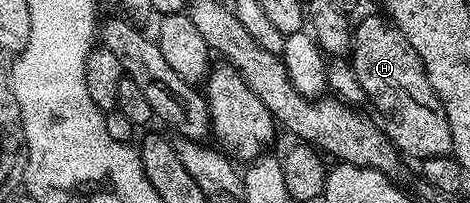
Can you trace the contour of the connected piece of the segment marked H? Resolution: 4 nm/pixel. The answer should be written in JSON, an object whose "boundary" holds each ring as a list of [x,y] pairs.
{"boundary":[[[385,16],[382,17],[366,17],[352,29],[352,66],[355,77],[365,93],[365,100],[369,103],[371,101],[375,111],[382,116],[381,128],[399,154],[406,156],[407,153],[410,157],[418,157],[417,159],[447,156],[454,147],[452,131],[448,127],[448,115],[428,79],[424,63],[420,55],[416,55],[416,47],[408,43],[408,39],[398,30],[397,25]]]}

